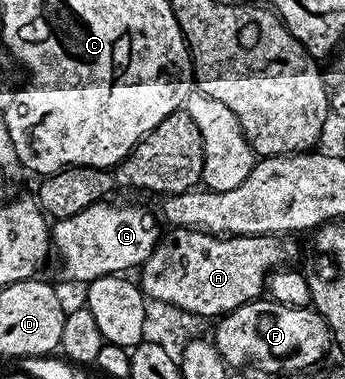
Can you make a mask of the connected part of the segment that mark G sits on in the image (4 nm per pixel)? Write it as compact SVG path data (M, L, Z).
M97 202L71 217L54 220L51 242L54 254L63 262L63 275L86 285L97 277L127 273L130 267L142 268L159 244L160 220L143 207L126 207L123 203Z

